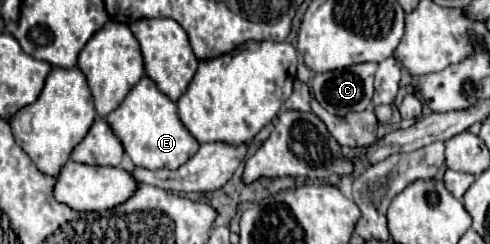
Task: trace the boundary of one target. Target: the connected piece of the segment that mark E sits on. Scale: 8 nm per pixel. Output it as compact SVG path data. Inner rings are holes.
M144 76L128 92L124 102L114 112L110 112L106 120L112 126L112 130L118 134L118 138L122 140L126 154L140 168L176 170L182 164L186 164L186 160L192 158L200 148L198 140L180 122L176 102L172 102L166 94L162 94L148 76Z

